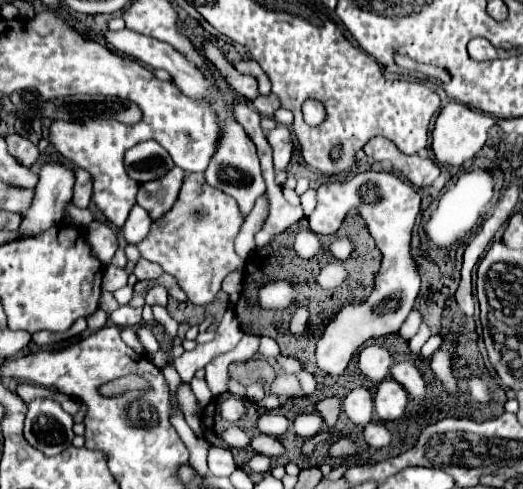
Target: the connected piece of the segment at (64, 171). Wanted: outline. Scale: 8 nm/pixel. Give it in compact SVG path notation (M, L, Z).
M48 161L40 169L40 181L36 185L34 205L24 215L20 225L20 237L42 233L62 221L62 205L72 199L74 169L60 161Z

